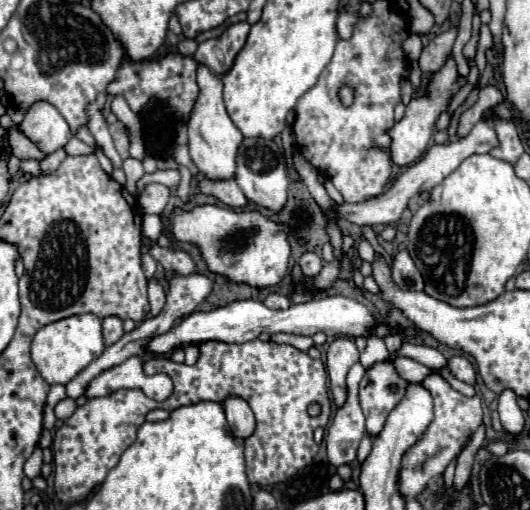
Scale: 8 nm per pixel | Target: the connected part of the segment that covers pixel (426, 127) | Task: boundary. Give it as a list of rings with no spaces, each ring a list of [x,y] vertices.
[[[450,57],[444,67],[440,71],[434,73],[432,77],[432,83],[428,87],[428,97],[418,97],[418,99],[412,99],[410,105],[406,107],[406,115],[402,121],[398,121],[392,129],[390,129],[390,137],[392,137],[392,147],[390,147],[390,157],[396,165],[408,165],[408,163],[414,163],[418,161],[426,149],[430,147],[430,137],[432,137],[432,127],[438,119],[438,115],[448,109],[450,105],[450,99],[454,97],[454,93],[466,83],[464,77],[458,77],[458,71],[456,71],[456,63],[454,59]]]

